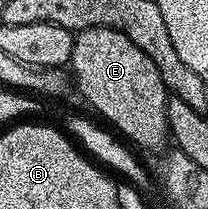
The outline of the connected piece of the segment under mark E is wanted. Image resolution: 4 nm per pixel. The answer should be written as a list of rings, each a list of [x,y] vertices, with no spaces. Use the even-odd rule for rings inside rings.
[[[91,27],[75,32],[70,75],[81,97],[129,144],[137,143],[144,151],[156,151],[164,142],[169,142],[166,117],[170,98],[168,90],[164,88],[158,65],[154,65],[154,61],[150,61],[150,57],[146,57],[130,37],[126,37],[126,33],[109,27]]]

